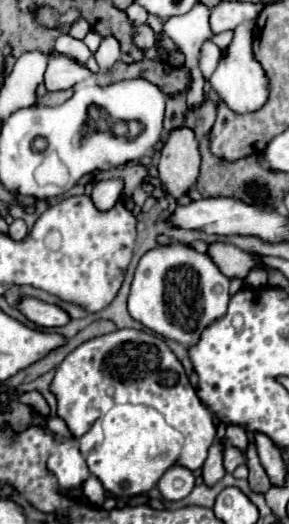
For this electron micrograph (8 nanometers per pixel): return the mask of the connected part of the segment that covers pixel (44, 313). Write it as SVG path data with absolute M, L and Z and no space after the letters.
M22 297L18 303L18 309L32 323L36 323L38 327L46 327L46 329L64 327L70 321L70 315L64 309L60 309L58 305L48 305L44 301L38 301L32 297Z

